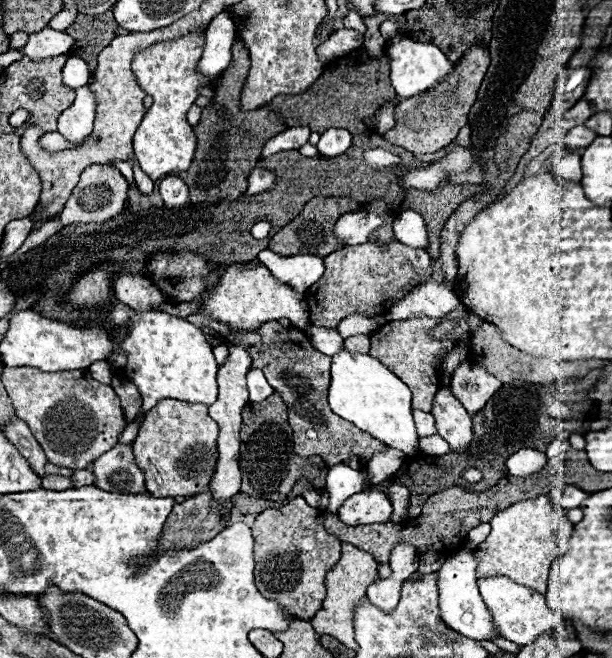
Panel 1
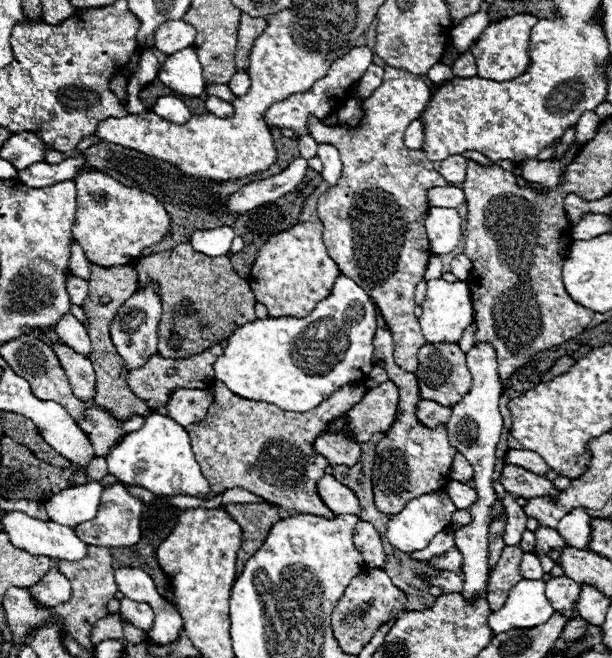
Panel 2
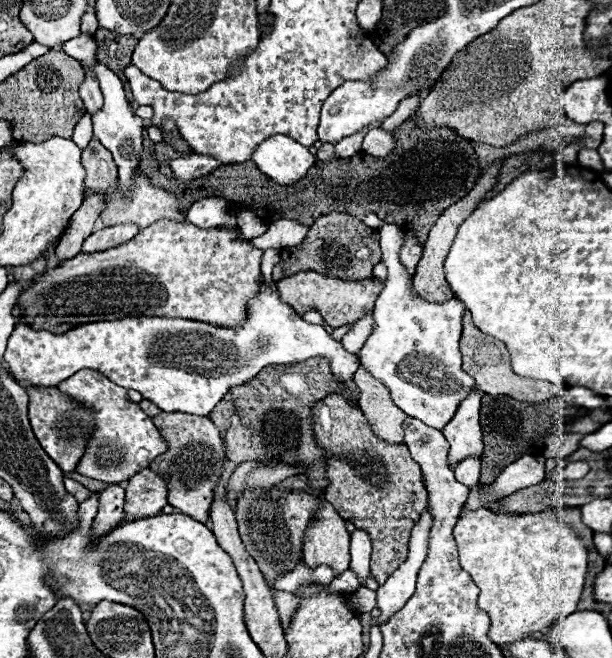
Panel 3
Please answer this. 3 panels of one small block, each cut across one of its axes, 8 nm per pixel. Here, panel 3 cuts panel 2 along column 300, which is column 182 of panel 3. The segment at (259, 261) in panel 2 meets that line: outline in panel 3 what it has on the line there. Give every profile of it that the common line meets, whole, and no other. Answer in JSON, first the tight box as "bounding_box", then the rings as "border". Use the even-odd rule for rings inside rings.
{"bounding_box":[16,220,262,334],"border":[[[174,220],[156,222],[148,226],[148,230],[142,230],[132,242],[96,254],[78,254],[56,268],[36,274],[30,286],[18,296],[16,308],[20,308],[20,318],[24,318],[28,326],[36,330],[50,330],[52,334],[64,334],[78,324],[128,316],[168,316],[218,326],[238,326],[244,324],[246,318],[246,300],[256,296],[260,260],[262,250],[238,238],[236,228],[198,228],[194,224]]]}

